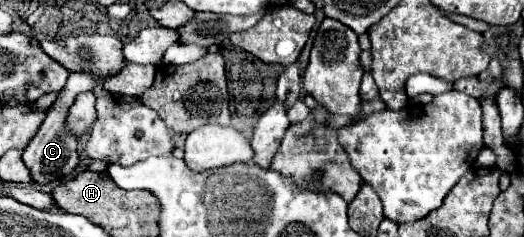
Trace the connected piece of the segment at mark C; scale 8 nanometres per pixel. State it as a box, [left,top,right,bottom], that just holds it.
[23,73,101,183]

